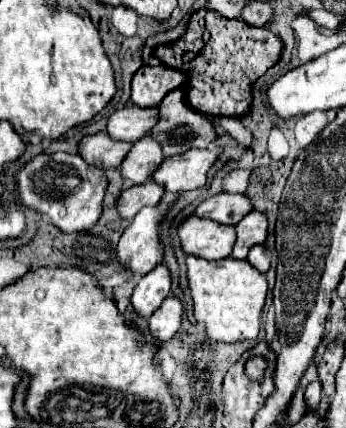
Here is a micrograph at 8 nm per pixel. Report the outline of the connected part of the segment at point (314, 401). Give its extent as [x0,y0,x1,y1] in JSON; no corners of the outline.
[305,382,321,412]

